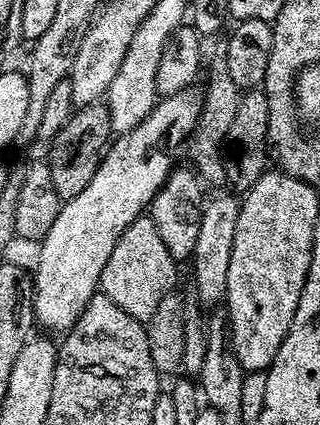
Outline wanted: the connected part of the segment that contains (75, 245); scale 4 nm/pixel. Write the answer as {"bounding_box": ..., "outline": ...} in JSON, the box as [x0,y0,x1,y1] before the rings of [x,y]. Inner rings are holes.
{"bounding_box":[32,91,199,334],"outline":[[[182,91],[180,93],[171,93],[162,96],[157,104],[145,114],[144,119],[137,125],[134,125],[128,133],[122,133],[110,144],[106,149],[104,157],[102,157],[99,167],[95,171],[95,175],[91,179],[91,183],[87,183],[87,187],[83,187],[83,191],[79,191],[79,195],[75,195],[75,199],[64,202],[59,211],[59,219],[55,219],[55,223],[51,223],[51,231],[47,231],[44,241],[41,242],[42,251],[39,254],[39,263],[32,274],[33,279],[33,315],[38,326],[42,325],[42,330],[52,331],[54,334],[64,334],[70,327],[76,323],[79,315],[87,307],[87,303],[93,298],[94,293],[98,292],[101,276],[103,275],[103,267],[107,267],[107,259],[111,259],[111,251],[115,251],[115,243],[119,239],[119,235],[123,235],[123,231],[127,227],[131,227],[131,223],[139,216],[142,216],[148,210],[150,203],[153,201],[154,195],[159,191],[159,187],[163,185],[169,174],[171,162],[165,154],[165,140],[169,137],[169,132],[172,129],[185,129],[184,131],[192,130],[193,125],[197,121],[197,110],[199,108],[195,97],[192,97],[192,92]]]}

